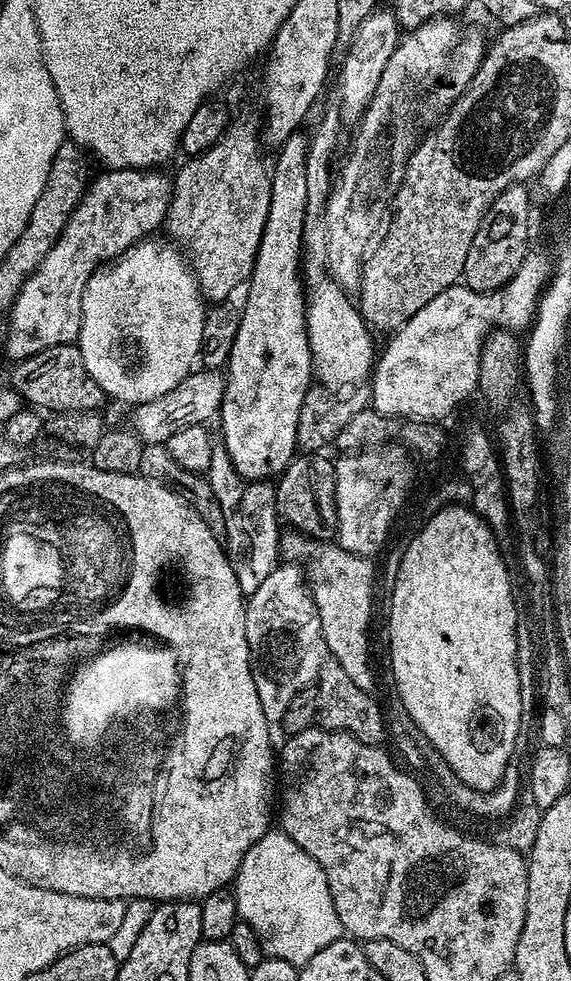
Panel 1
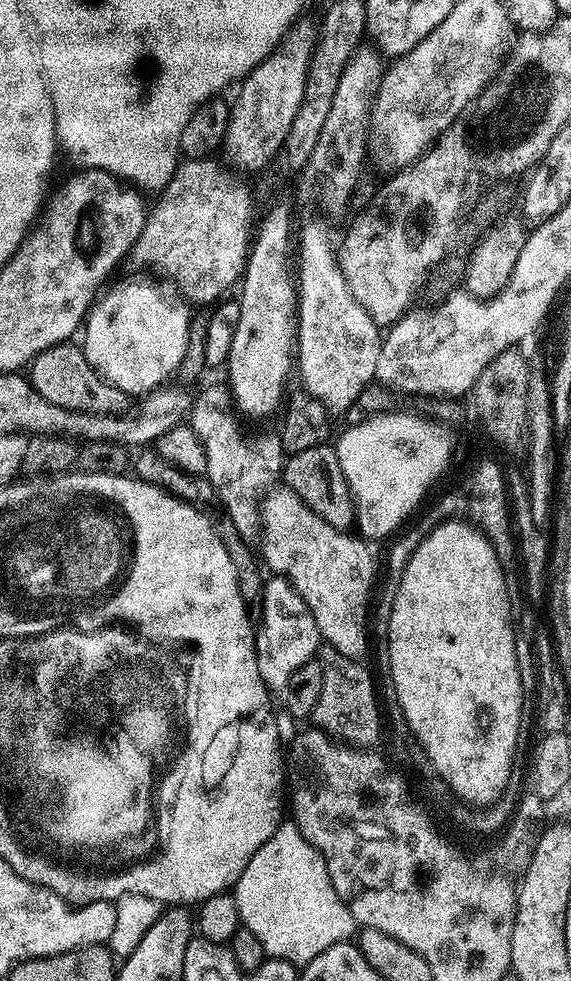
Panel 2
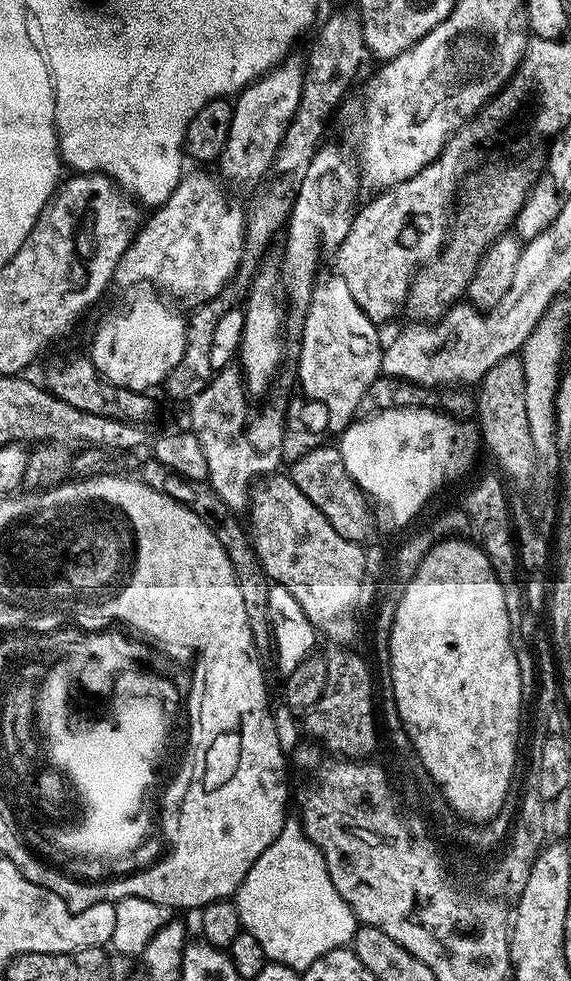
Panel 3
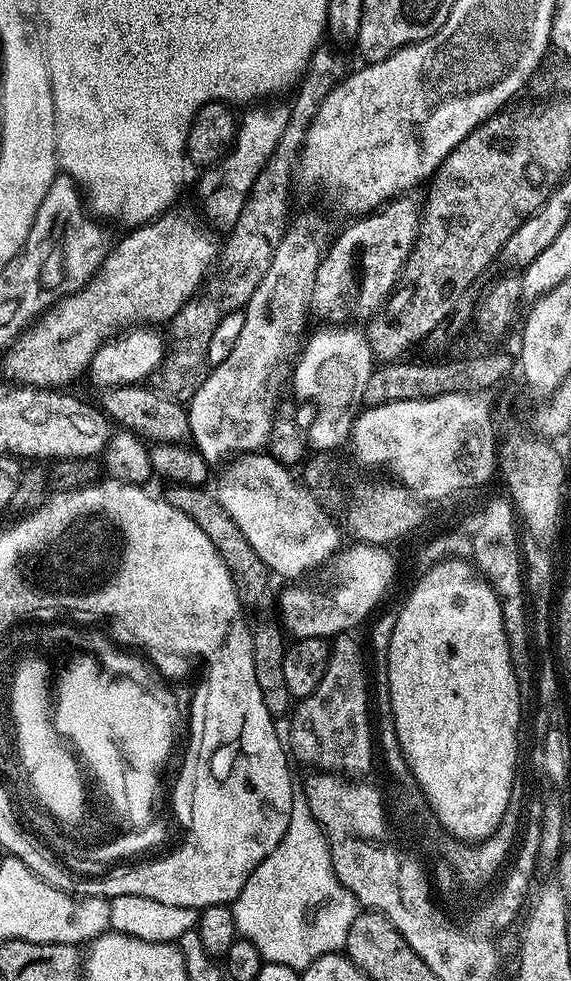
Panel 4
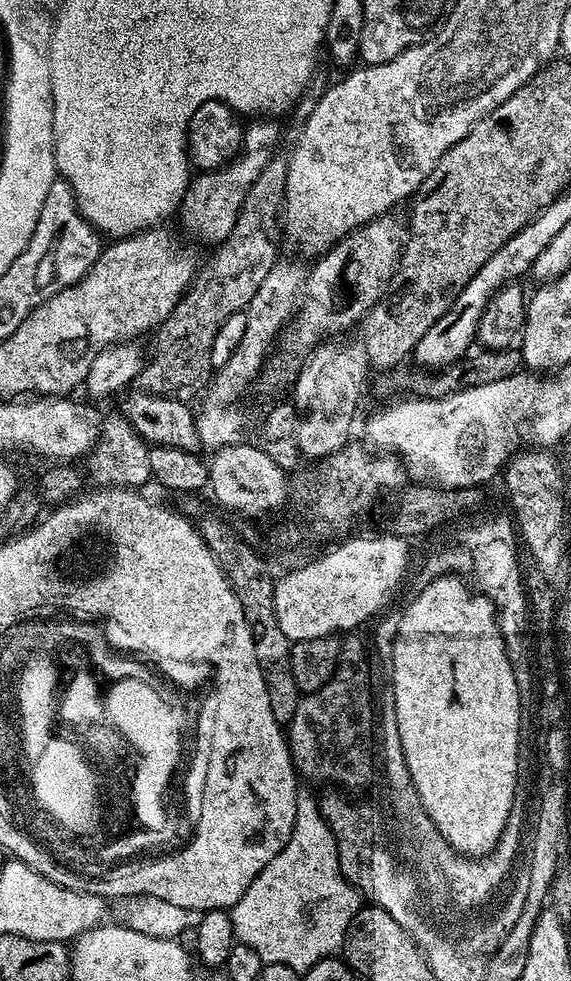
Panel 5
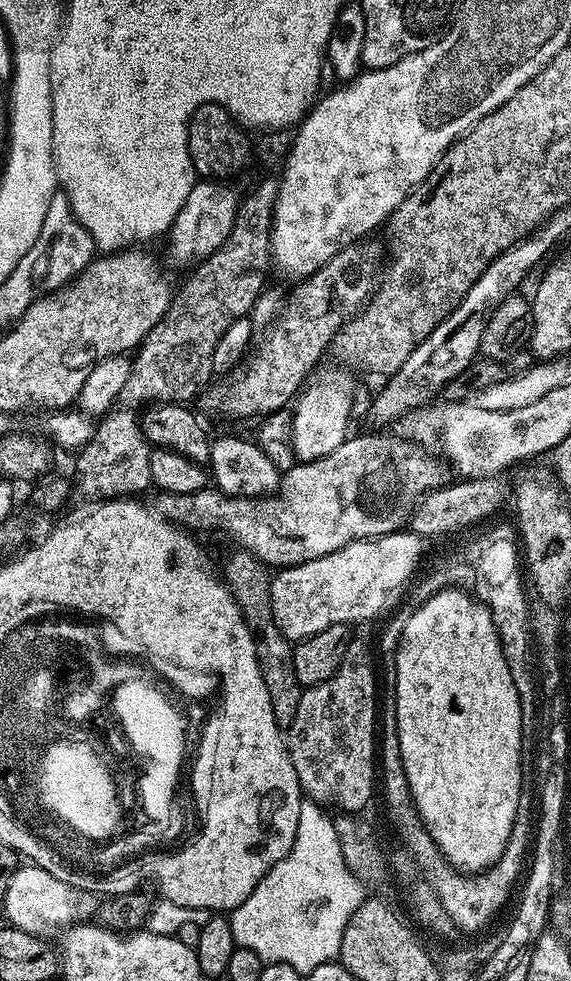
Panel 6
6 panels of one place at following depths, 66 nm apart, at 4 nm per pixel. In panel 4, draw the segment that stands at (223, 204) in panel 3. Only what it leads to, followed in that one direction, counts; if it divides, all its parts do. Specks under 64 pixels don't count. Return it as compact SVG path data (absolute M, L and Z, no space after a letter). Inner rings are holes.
M169 210L147 224L133 227L129 236L122 237L117 244L115 241L108 257L82 291L57 301L36 323L20 333L19 340L3 357L9 381L34 388L63 389L68 386L64 384L89 371L91 360L101 344L111 340L121 330L147 325L147 320L171 321L184 304L193 303L217 263L218 244L216 248L215 238L194 217L176 211Z

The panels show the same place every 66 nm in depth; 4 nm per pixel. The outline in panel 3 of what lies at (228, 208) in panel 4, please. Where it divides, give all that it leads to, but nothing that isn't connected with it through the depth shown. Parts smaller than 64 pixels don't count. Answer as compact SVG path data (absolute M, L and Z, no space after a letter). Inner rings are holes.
M296 55L285 56L282 63L271 68L266 75L259 76L253 84L248 85L235 97L230 134L226 138L226 146L218 161L221 172L219 175L225 181L233 180L236 184L248 184L251 180L259 181L269 175L276 160L278 146L286 134L286 126L290 126L294 110L298 110L298 98L302 94L305 57Z

